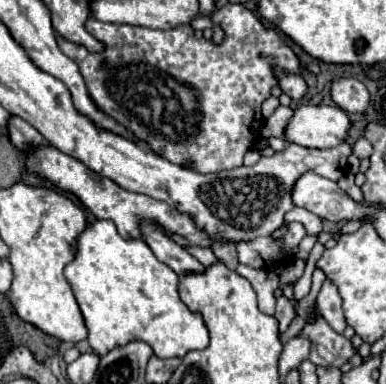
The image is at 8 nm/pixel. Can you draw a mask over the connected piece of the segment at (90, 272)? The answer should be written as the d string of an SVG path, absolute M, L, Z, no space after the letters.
M95 221L81 233L77 255L65 267L65 277L85 317L89 345L101 357L131 341L145 341L159 359L183 357L187 351L209 345L201 313L191 311L179 297L177 273L157 261L143 239L121 237L111 221Z

